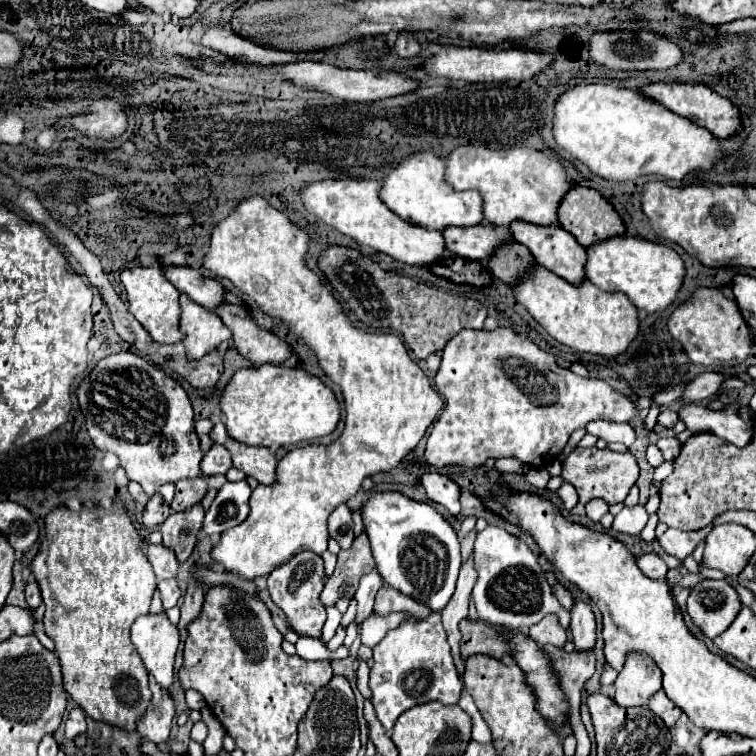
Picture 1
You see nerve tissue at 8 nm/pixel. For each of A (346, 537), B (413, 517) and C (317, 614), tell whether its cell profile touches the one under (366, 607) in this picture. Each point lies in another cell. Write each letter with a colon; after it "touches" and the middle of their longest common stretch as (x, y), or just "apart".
A: apart
B: touches (380, 575)
C: apart

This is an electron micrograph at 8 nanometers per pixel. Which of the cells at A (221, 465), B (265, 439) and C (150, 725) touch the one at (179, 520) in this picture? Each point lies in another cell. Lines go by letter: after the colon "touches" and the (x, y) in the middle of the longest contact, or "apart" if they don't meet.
A: apart
B: apart
C: apart

